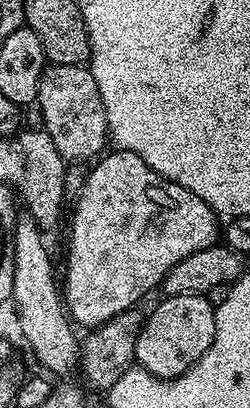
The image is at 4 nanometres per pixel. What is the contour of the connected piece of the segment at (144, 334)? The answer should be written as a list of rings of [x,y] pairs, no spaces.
[[[180,293],[177,297],[165,297],[153,309],[150,317],[144,318],[141,330],[135,343],[133,356],[136,364],[153,377],[168,379],[178,377],[187,372],[194,363],[201,358],[211,347],[215,339],[215,315],[213,314],[215,306],[210,303],[208,296],[200,293]]]

